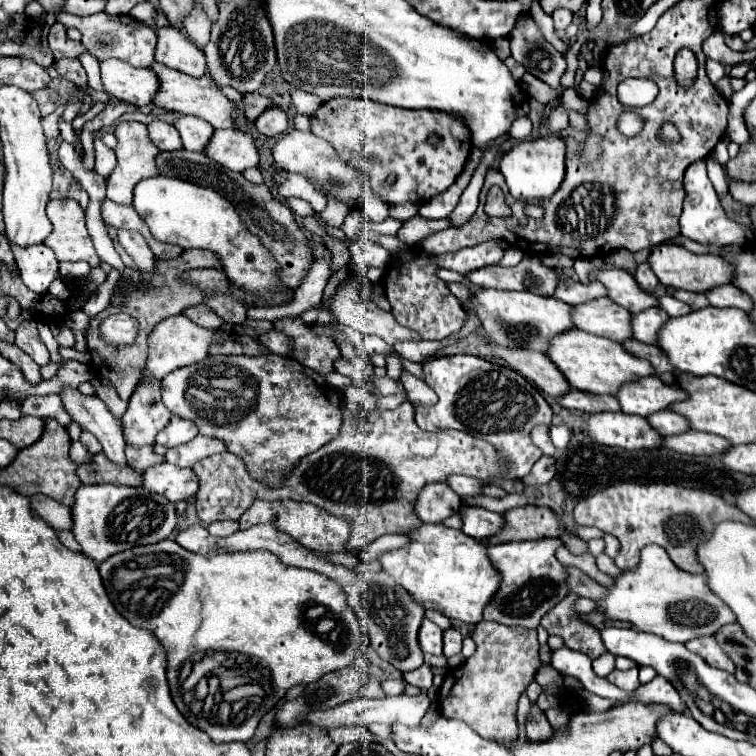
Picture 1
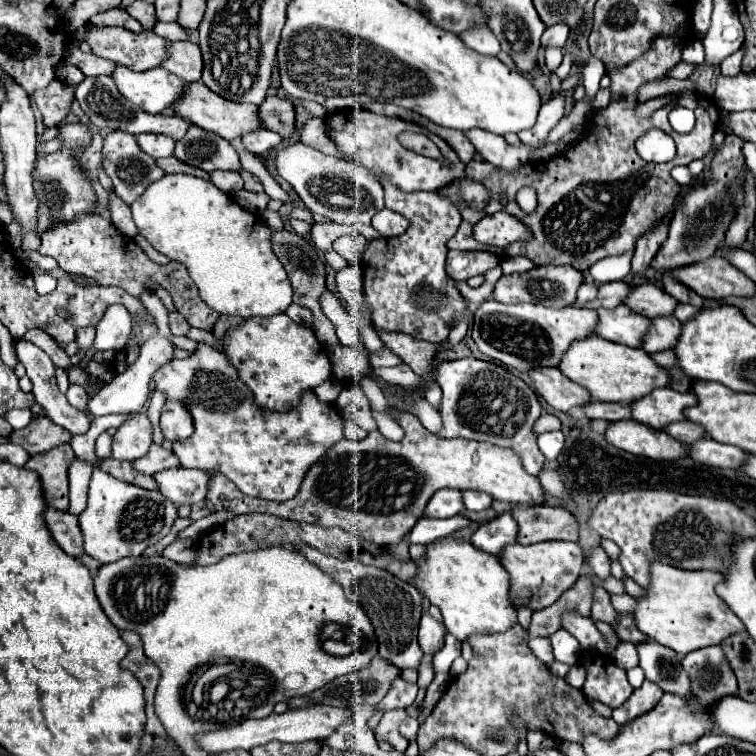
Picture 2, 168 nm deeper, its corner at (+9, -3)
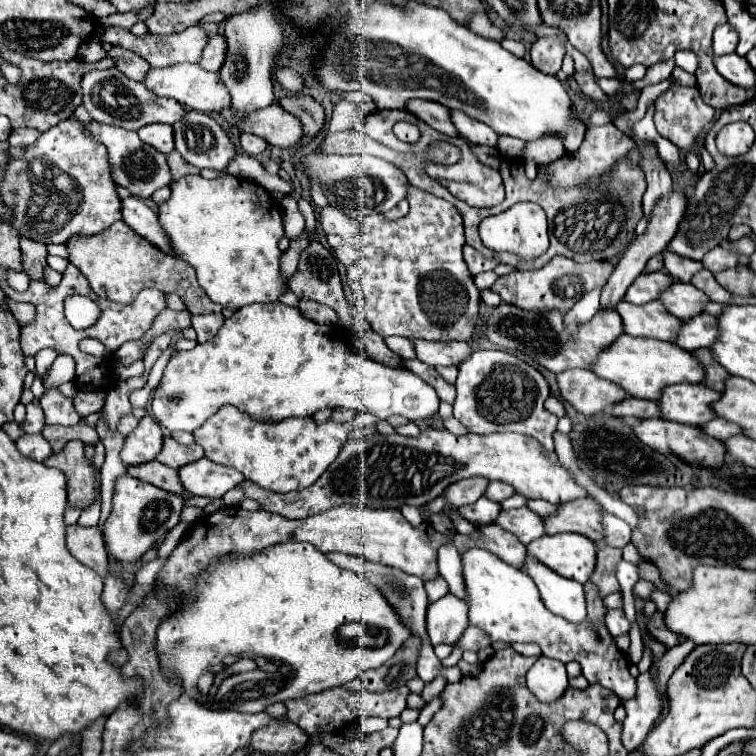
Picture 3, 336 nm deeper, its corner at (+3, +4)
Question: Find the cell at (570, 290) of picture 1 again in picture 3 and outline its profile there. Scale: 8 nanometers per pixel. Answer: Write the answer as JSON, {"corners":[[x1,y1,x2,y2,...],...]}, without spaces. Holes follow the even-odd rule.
{"corners":[[642,273,636,277,634,285,630,285,624,301,628,303,636,303,636,305,644,305,650,303,654,299,658,299,662,295,664,289,668,289,672,285,672,277,668,273]]}

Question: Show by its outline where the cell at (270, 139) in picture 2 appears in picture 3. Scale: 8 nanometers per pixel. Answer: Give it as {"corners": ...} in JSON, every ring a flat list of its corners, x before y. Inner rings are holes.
{"corners":[[244,133,244,135,240,137,240,147,242,147,242,151,246,151,248,155,256,157,256,155,260,155,260,153,268,147,268,143,262,141,262,139,256,137,256,135,248,135,248,133]]}

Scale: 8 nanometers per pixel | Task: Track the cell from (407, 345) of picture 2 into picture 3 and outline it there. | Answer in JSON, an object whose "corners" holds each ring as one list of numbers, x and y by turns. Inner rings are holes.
{"corners":[[412,339,416,345,416,355,422,363,430,367,448,367,448,365,460,365,472,355,472,347,468,343,440,343,440,341,424,341,424,339]]}

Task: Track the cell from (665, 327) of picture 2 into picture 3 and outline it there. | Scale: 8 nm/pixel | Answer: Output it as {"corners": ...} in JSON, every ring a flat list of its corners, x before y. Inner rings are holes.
{"corners":[[702,313,684,321,684,327,678,333,676,345,686,351,696,351,700,347,712,347,714,339,718,339,718,321,714,315]]}

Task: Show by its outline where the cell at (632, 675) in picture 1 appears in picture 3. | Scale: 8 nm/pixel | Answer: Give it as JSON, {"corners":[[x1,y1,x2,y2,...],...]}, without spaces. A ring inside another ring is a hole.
{"corners":[[468,549,462,555,464,563,464,581,468,591,468,607,470,607,470,625,478,625,490,635,490,641,506,641,506,643,538,643,542,655,558,659,562,663,578,661,582,665,582,675,588,683,598,683,610,691,614,691,622,701,634,697,636,679,628,673,626,655,616,647,614,637,610,637,604,627,604,615,608,607,598,593,598,587,590,581,584,583,586,609,588,617,584,623,570,623,550,613,542,603,536,583,520,569,506,565,500,557,486,549],[594,621,600,621,594,633]]}

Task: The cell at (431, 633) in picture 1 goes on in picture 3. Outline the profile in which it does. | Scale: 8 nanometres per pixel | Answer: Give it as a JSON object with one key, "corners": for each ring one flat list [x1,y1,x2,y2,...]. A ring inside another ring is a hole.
{"corners":[[446,593,436,603,428,605,426,611,426,631,432,641,432,645,446,643,454,645,464,629,468,627,468,605,454,597,452,593]]}

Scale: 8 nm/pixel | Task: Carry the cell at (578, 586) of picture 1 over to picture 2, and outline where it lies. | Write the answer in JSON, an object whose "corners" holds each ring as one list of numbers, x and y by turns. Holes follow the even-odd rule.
{"corners":[[594,588,592,590,592,598,594,598,594,602,592,602,592,618,612,624,612,620,616,620,616,610,612,608,608,596,610,594,604,588]]}

